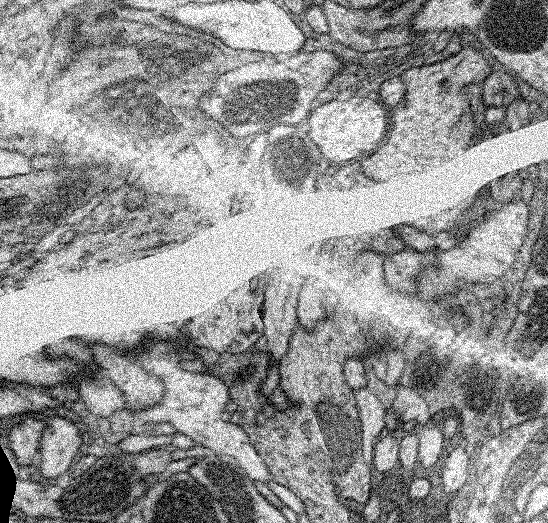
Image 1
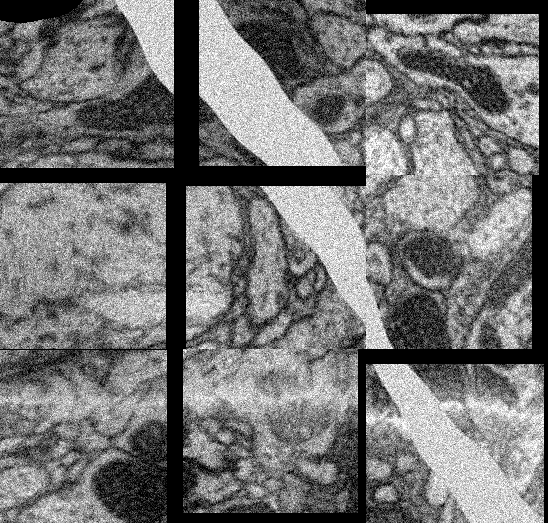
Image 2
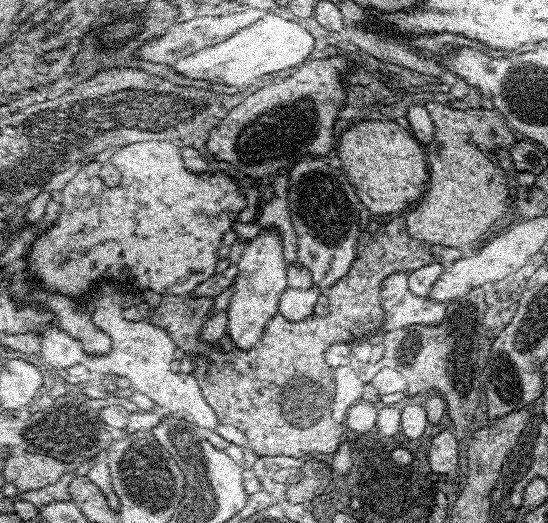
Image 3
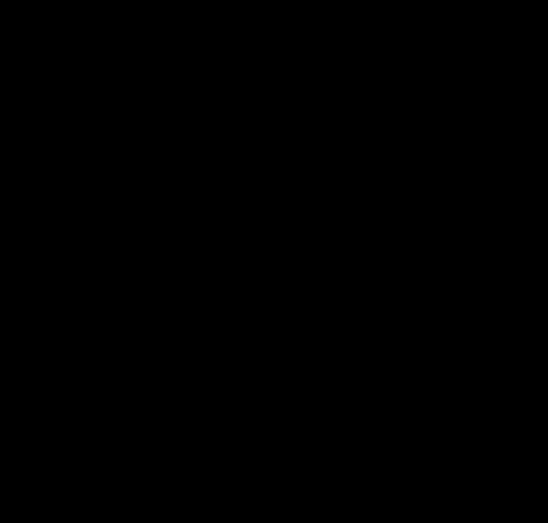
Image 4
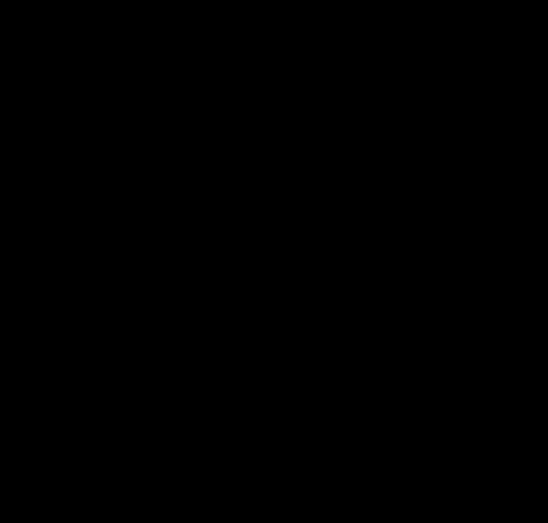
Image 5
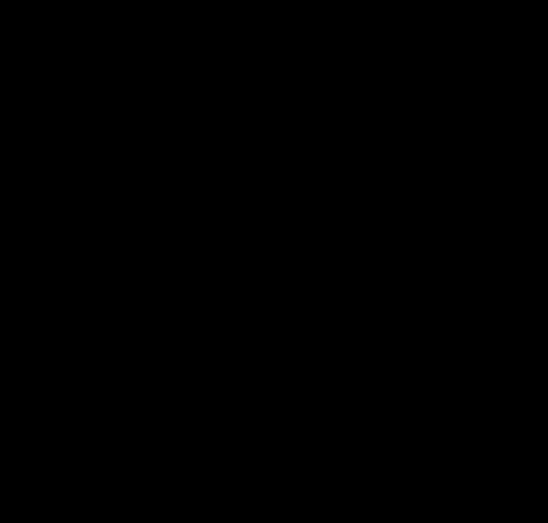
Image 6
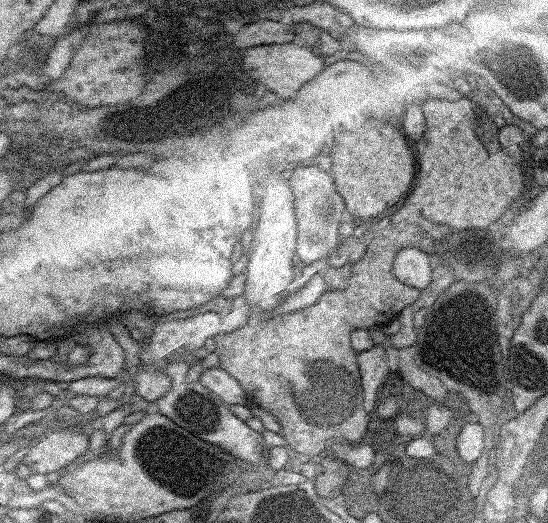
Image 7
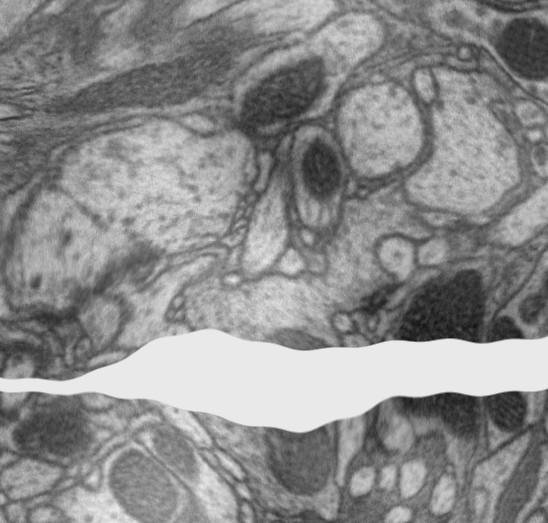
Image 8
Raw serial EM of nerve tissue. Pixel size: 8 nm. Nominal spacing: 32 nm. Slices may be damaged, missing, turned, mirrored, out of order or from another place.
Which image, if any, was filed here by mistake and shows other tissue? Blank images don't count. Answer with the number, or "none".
none

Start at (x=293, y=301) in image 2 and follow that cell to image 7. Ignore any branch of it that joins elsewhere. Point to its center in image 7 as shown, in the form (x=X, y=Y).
(x=338, y=278)

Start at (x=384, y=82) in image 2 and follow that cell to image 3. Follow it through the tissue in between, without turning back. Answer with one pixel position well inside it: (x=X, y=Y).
(x=277, y=125)

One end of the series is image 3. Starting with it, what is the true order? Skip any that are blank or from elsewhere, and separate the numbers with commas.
3, 1, 8, 7, 2

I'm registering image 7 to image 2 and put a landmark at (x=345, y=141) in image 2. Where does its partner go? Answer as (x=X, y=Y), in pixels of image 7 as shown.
(x=313, y=167)

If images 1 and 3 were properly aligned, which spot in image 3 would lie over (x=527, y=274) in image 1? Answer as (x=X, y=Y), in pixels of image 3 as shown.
(x=537, y=273)

